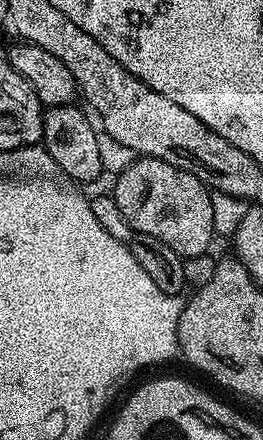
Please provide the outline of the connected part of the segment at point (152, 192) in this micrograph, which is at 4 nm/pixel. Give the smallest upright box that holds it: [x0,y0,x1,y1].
[114,156,216,258]

